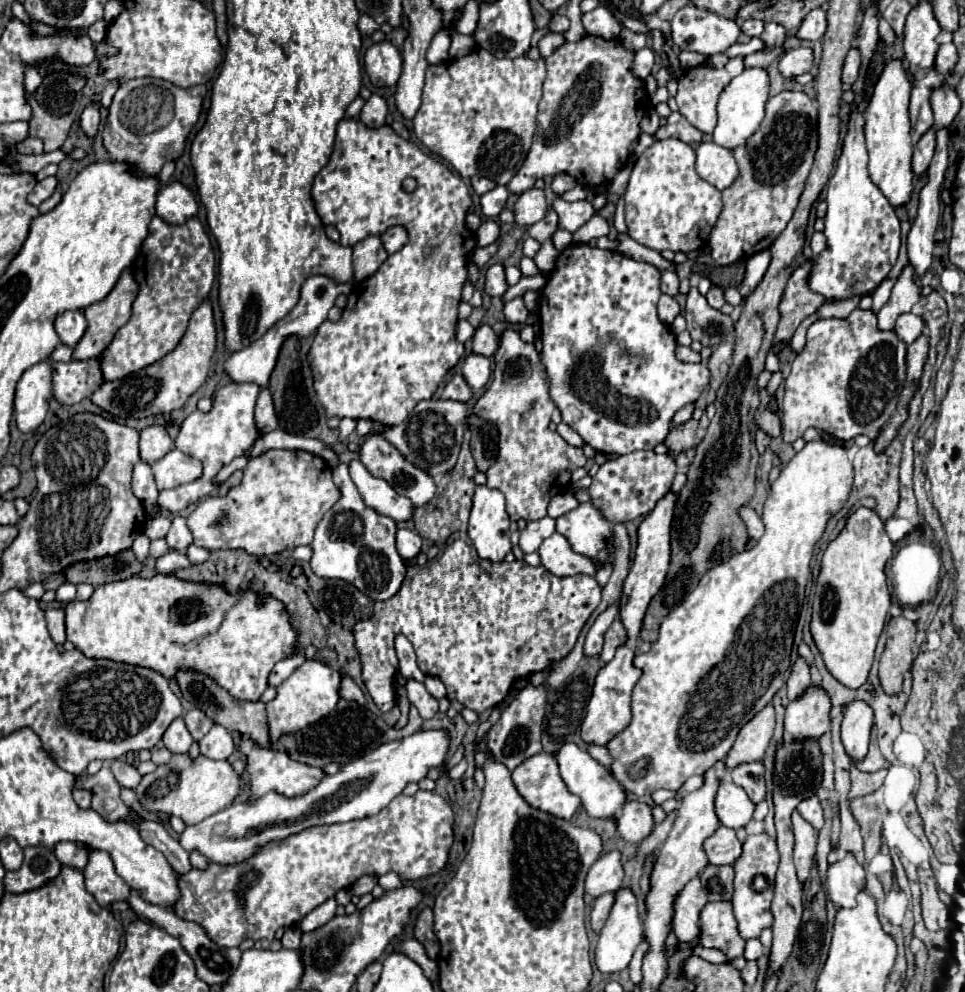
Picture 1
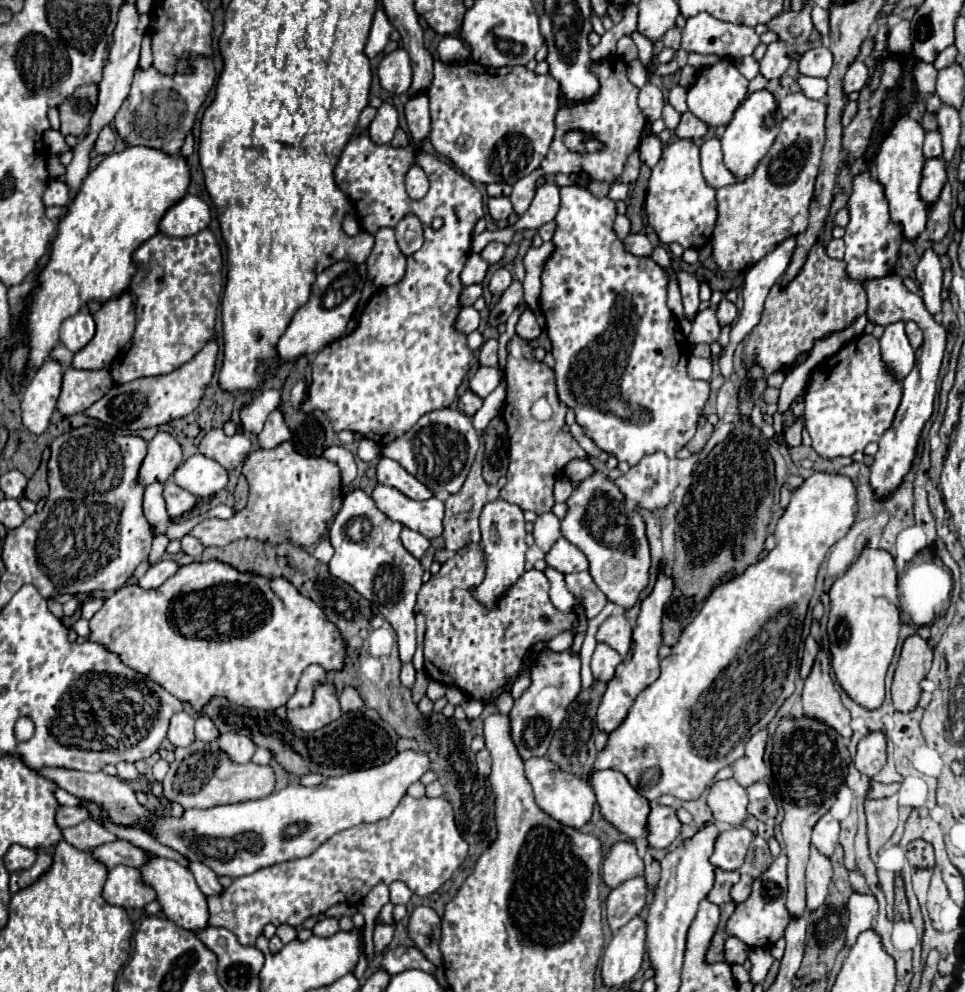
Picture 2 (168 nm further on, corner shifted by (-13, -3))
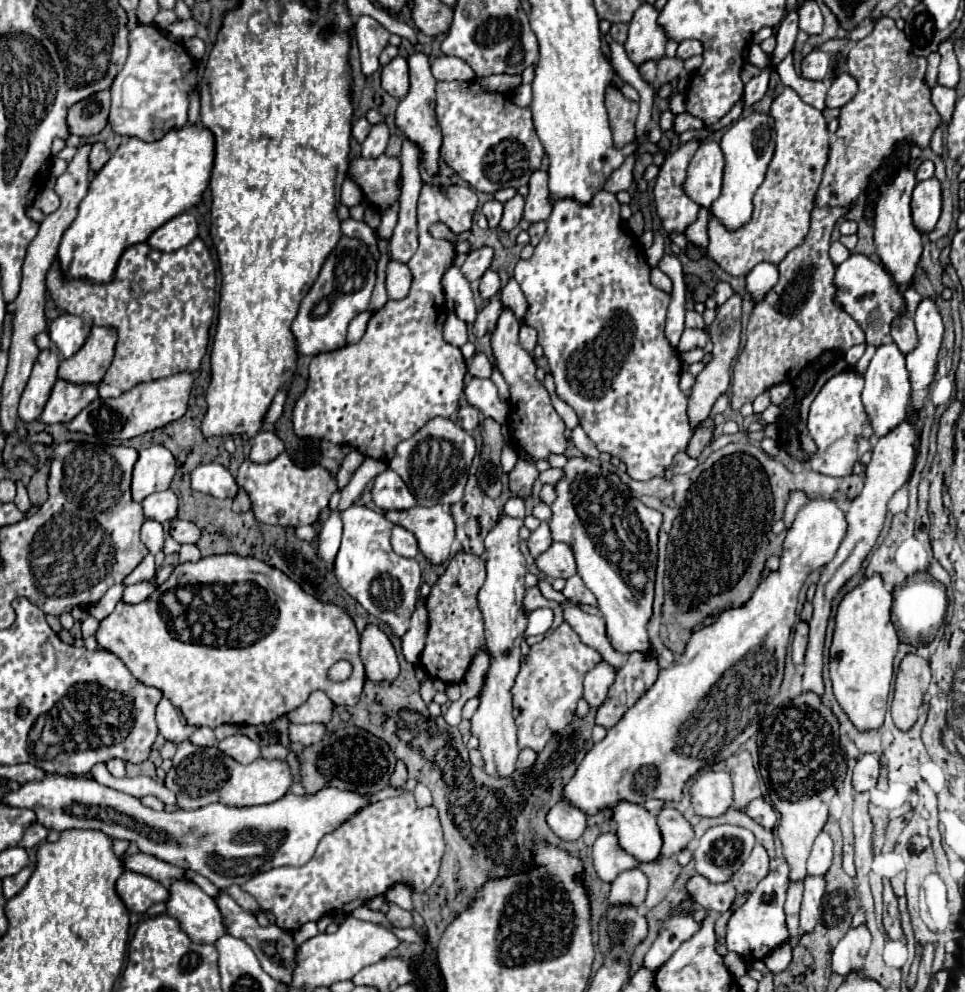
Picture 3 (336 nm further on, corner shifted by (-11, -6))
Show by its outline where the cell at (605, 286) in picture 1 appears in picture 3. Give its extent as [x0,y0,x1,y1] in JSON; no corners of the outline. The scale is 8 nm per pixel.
[514,190,692,480]

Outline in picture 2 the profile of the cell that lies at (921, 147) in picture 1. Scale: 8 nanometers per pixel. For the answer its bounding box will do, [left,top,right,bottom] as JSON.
[920,159,946,205]

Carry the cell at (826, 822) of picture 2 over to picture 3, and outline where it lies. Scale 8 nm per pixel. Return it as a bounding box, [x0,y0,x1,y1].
[808,830,832,874]

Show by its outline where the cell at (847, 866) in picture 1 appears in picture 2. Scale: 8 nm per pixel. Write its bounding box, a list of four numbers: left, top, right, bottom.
[846,893,878,947]

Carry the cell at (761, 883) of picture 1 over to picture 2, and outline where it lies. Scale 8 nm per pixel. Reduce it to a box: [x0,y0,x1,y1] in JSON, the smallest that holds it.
[726,855,790,949]

